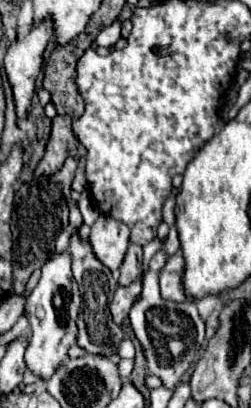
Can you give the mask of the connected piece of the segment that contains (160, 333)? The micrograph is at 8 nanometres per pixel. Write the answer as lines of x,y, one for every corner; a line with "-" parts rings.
158,251
154,253
148,273
144,275
144,287
140,299
134,303
130,311
130,323
134,329
136,339
140,341
144,355
146,355
146,367
152,375
162,379
162,385
168,389
174,389
176,383
182,379
182,375
190,369
192,361
196,359
196,353
204,341
204,321
200,319
196,311
194,301
186,303
172,303
164,301
158,287
158,273
166,263
166,253

